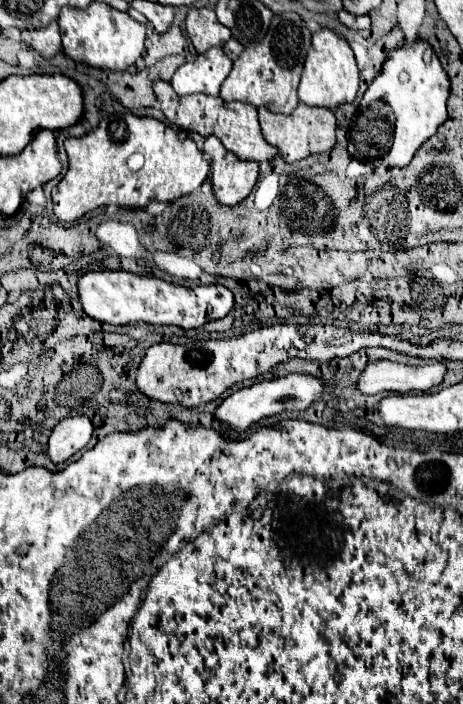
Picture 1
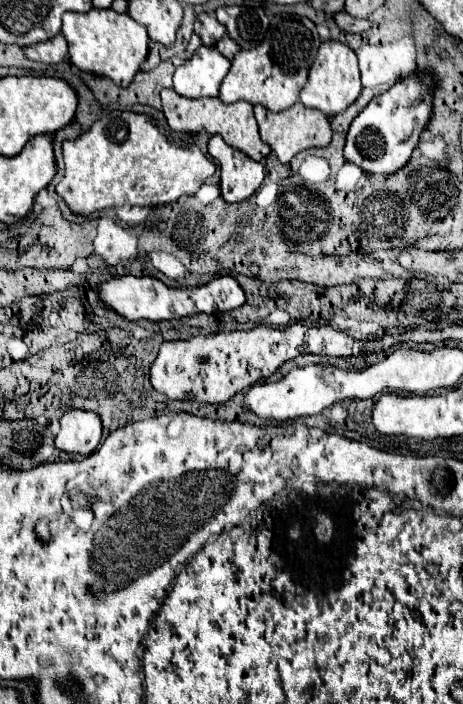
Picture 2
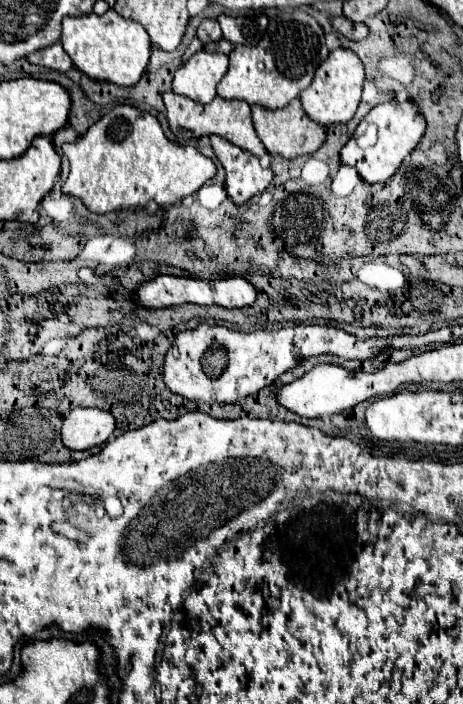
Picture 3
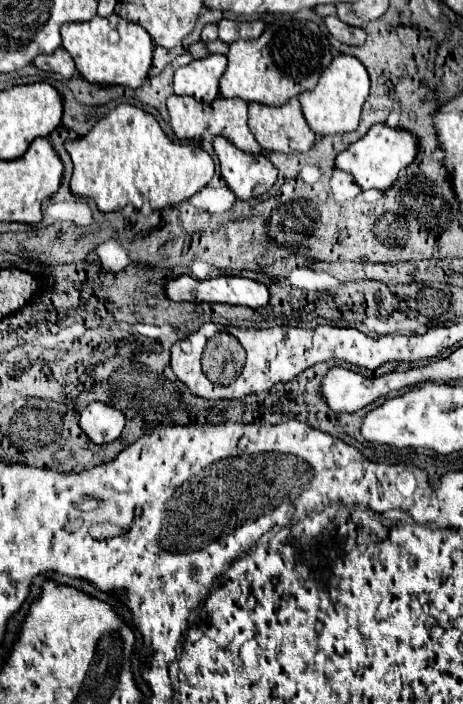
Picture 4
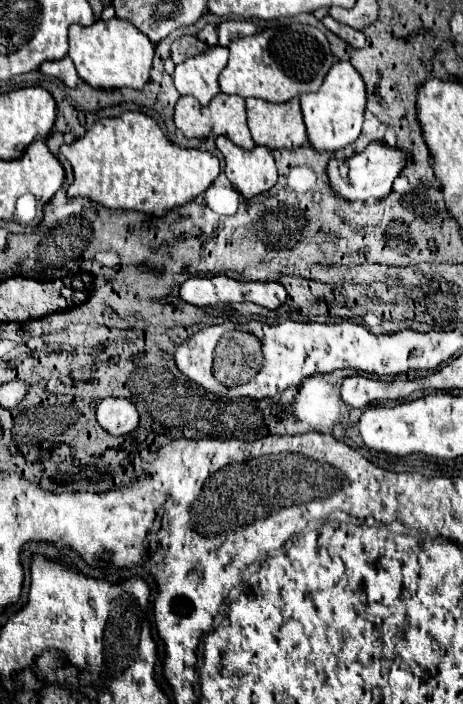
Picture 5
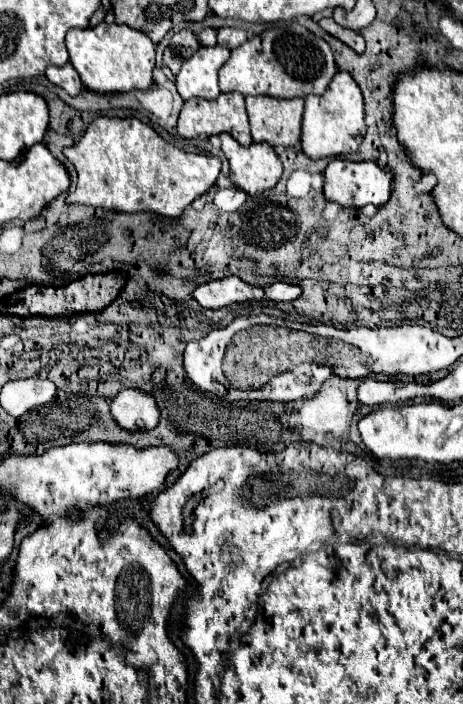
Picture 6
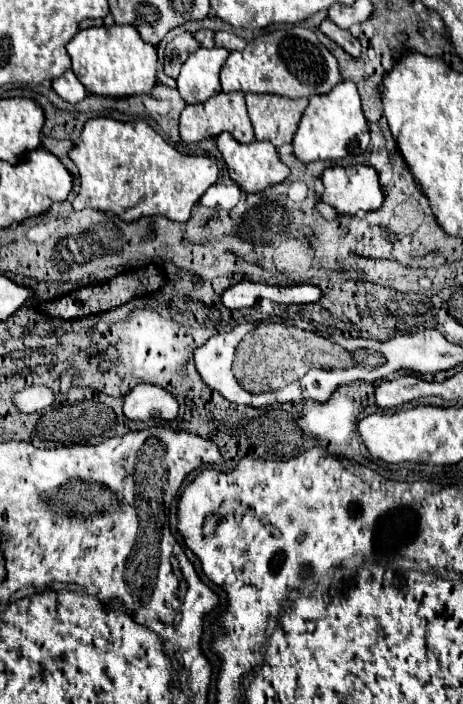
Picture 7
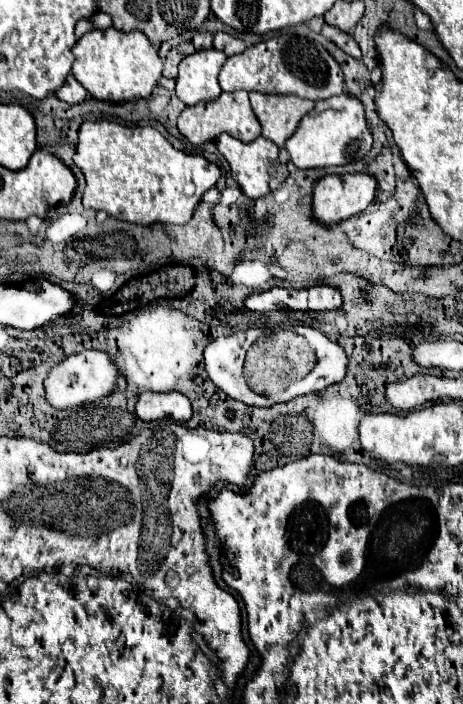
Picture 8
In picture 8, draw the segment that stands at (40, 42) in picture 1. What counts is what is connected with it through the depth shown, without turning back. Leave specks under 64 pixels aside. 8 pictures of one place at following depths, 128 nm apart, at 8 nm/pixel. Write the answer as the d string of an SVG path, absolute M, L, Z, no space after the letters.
M70 74L66 78L66 82L56 90L56 96L68 104L80 104L86 100L88 92L84 90L84 86L80 82L76 82L76 78Z

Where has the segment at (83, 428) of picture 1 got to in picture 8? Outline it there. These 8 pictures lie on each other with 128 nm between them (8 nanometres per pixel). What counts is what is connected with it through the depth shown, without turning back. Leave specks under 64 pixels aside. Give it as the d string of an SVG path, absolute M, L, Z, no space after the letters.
M144 392L138 398L136 414L142 420L174 420L188 422L192 418L192 402L182 392Z

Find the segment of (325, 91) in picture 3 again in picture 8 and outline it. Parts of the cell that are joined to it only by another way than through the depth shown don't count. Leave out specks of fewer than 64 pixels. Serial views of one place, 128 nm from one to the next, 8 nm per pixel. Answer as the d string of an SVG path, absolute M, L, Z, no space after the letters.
M344 94L316 102L314 110L302 118L300 126L286 140L284 148L288 150L292 164L302 170L344 166L364 158L372 148L372 134L366 124L360 100L356 100L350 94Z

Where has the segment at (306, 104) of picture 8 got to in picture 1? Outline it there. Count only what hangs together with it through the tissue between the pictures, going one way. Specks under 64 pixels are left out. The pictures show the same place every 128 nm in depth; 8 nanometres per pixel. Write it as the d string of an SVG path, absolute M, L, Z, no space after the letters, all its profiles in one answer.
M300 102L296 106L296 110L288 116L274 114L266 108L258 108L258 118L260 118L260 128L262 128L264 140L278 148L284 162L296 162L296 160L302 160L310 154L326 152L336 144L336 132L334 132L336 118L334 118L334 112L328 108L306 106Z

